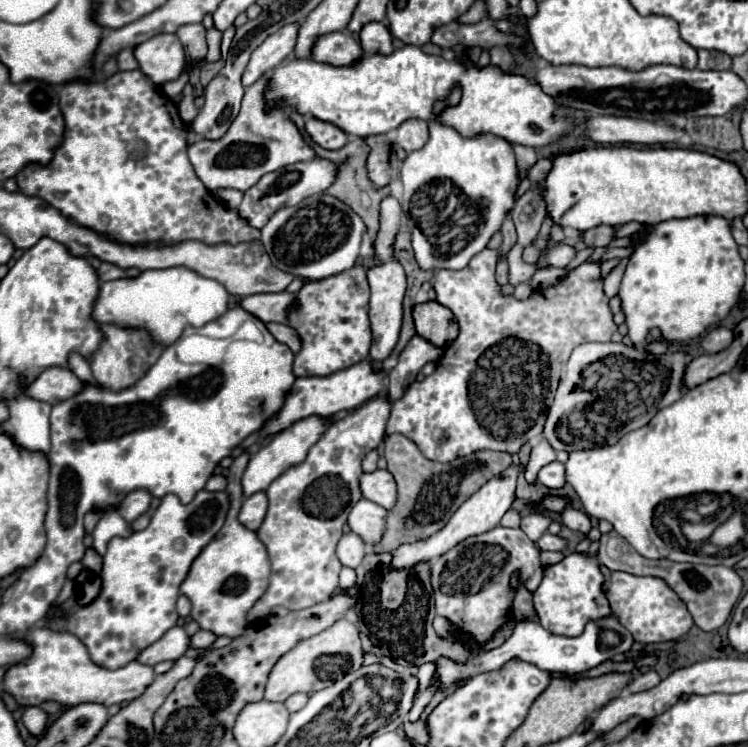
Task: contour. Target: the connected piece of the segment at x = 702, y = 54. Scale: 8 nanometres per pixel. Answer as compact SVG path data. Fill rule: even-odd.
M701 49L699 51L699 69L731 69L731 57L723 51L707 51Z

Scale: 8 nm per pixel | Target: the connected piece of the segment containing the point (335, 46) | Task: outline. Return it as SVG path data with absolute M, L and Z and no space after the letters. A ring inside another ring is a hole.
M329 33L317 39L313 45L313 59L333 67L345 67L357 63L363 57L361 45L349 33Z

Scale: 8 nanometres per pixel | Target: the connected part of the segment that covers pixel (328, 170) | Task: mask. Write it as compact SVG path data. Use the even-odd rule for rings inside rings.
M311 159L311 161L299 161L293 165L287 165L279 171L267 173L263 175L257 185L253 185L251 189L245 191L243 195L243 203L239 205L239 213L243 219L249 221L249 225L261 229L269 217L281 209L281 207L293 207L297 203L301 203L303 199L315 195L315 193L323 193L327 191L335 181L335 163L331 163L329 159Z

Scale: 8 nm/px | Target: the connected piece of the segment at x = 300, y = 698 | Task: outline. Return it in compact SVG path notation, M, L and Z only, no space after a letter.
M295 693L295 695L291 695L291 697L285 701L285 707L287 707L291 713L295 713L295 711L299 711L299 709L305 707L307 699L309 699L307 693Z

